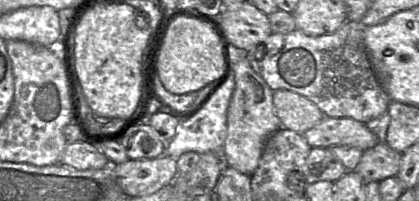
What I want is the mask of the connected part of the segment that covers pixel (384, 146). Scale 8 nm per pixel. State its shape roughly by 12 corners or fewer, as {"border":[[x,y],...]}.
{"border":[[386,142],[363,152],[355,170],[364,182],[395,177],[402,153]]}

